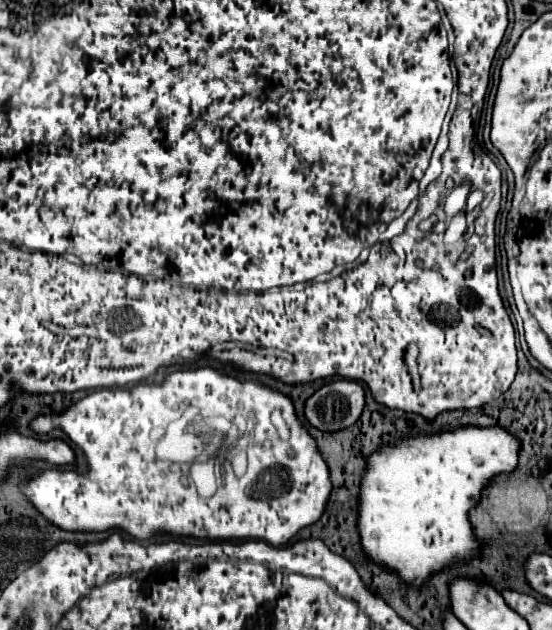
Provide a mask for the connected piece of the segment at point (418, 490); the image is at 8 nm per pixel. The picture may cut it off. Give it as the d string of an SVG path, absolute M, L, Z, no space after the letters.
M462 427L432 437L400 439L390 447L382 447L368 459L368 469L360 487L358 529L368 557L400 571L400 577L414 585L422 585L430 573L456 561L478 557L478 543L472 535L468 511L478 503L480 491L490 477L514 471L518 449L518 439L502 427Z

